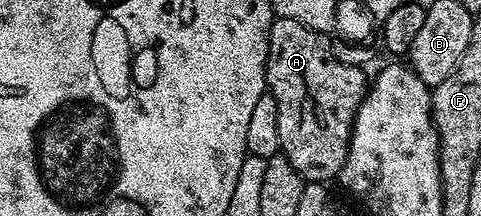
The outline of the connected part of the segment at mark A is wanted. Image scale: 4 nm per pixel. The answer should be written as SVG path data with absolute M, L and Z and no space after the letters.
M277 17L270 25L270 53L266 55L266 87L276 98L280 114L280 152L307 182L330 182L344 166L350 131L368 87L368 76L362 68L340 62L334 53L331 37L314 32L292 18Z

